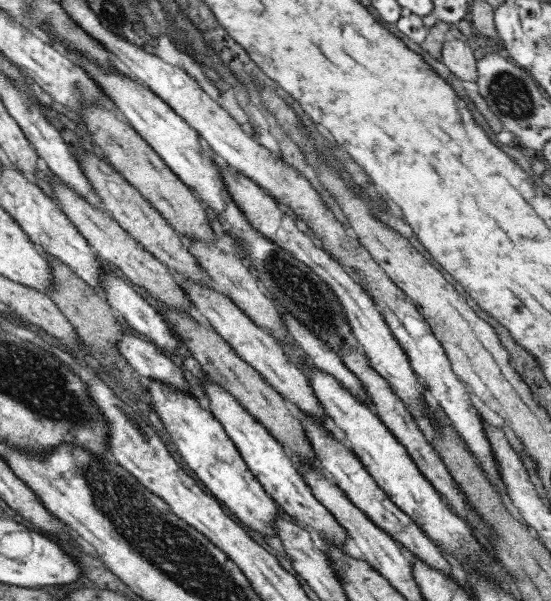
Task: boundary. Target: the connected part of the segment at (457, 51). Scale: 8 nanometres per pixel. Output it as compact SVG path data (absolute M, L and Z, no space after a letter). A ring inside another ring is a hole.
M452 37L447 38L442 43L440 61L461 81L476 81L476 60L466 42Z

